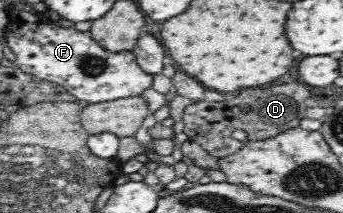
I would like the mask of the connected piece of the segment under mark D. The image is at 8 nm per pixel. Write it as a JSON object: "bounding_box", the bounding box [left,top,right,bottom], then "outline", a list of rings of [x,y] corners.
{"bounding_box":[183,84,310,158],"outline":[[[282,84],[270,88],[250,88],[240,92],[234,100],[224,102],[201,101],[186,107],[183,114],[183,126],[189,140],[200,144],[212,157],[222,158],[234,154],[242,148],[243,143],[232,137],[234,130],[246,132],[248,141],[266,140],[288,130],[296,128],[306,116],[306,98],[310,90],[302,84]]]}

